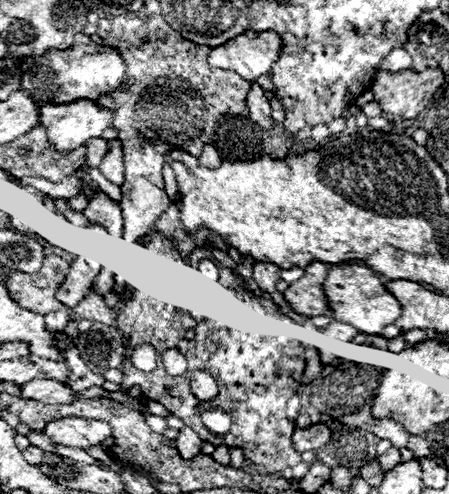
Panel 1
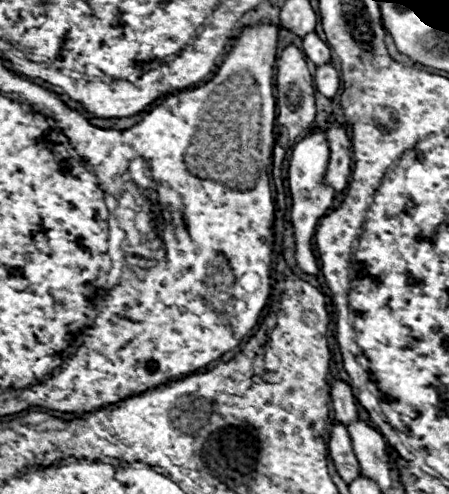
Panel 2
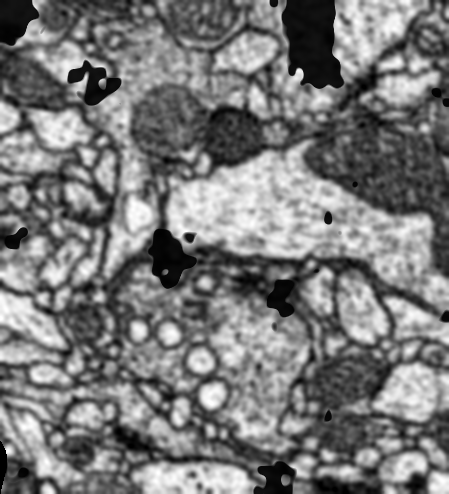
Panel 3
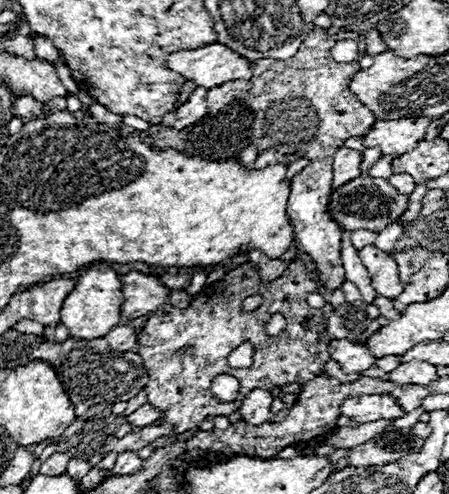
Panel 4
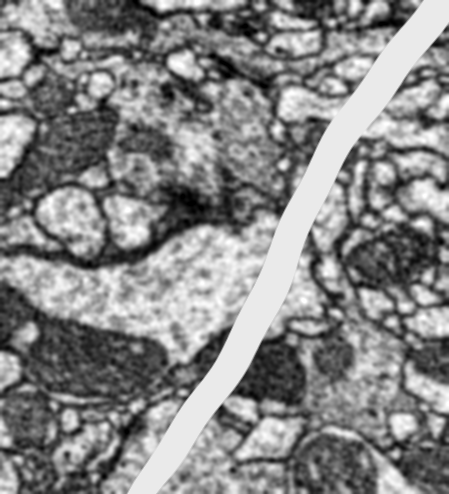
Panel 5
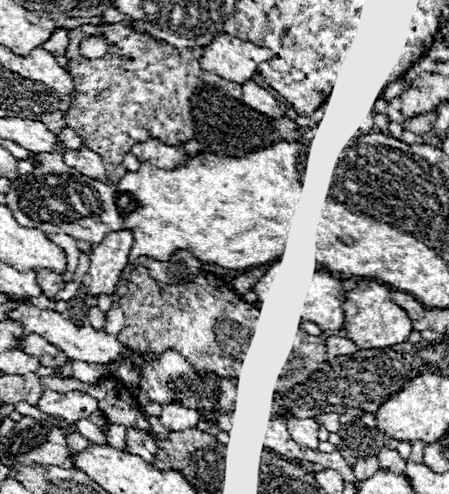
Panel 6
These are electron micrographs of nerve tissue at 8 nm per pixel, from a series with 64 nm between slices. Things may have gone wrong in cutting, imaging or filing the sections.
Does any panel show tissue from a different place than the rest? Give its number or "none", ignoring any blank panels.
2

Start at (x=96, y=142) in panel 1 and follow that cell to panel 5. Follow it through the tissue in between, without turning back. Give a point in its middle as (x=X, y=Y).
(x=389, y=256)

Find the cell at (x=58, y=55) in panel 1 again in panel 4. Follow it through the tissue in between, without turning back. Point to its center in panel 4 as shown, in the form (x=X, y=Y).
(x=395, y=89)

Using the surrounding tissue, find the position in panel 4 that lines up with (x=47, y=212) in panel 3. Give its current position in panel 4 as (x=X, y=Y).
(x=398, y=218)

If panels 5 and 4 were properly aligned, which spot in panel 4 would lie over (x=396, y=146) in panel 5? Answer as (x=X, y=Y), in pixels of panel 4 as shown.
(x=408, y=311)

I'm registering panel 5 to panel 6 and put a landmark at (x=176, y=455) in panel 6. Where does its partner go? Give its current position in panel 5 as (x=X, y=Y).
(x=169, y=25)

